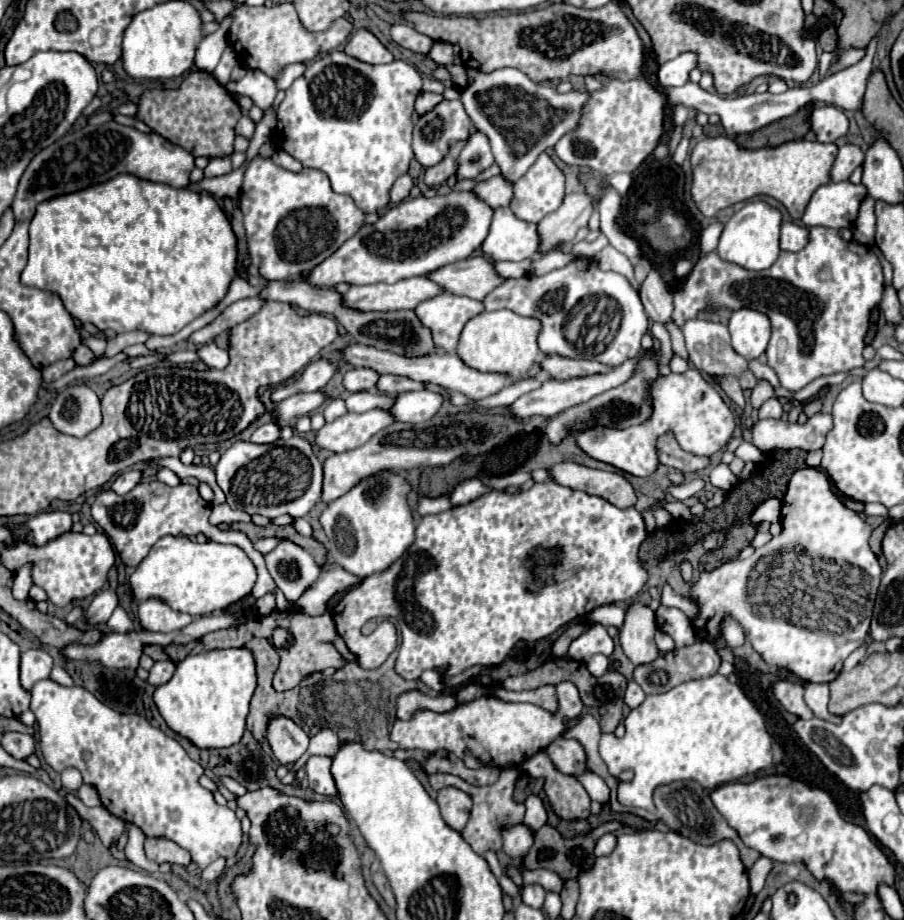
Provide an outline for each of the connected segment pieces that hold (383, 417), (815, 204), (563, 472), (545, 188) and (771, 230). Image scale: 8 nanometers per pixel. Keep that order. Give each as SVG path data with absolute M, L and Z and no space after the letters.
M371 409L367 413L347 413L331 423L325 423L315 433L315 445L335 453L349 451L363 445L387 425L391 425L391 415L381 409Z
M849 181L821 185L805 209L803 223L807 227L831 229L853 227L865 195L867 189L863 185L853 185Z
M557 463L549 469L549 475L555 483L571 489L581 489L587 491L589 495L597 495L607 499L619 509L633 507L637 497L629 481L617 473L609 471L599 471L599 469L589 469L579 463Z
M543 153L535 165L515 183L515 195L511 199L511 211L527 221L539 223L545 215L553 213L565 197L565 175L555 167L547 153Z
M751 201L725 223L725 229L721 233L717 251L719 251L723 261L737 263L745 269L761 271L761 269L771 267L775 263L775 259L779 257L779 253L781 253L781 249L779 249L779 231L781 231L781 213L779 213L779 209L771 207L765 201Z

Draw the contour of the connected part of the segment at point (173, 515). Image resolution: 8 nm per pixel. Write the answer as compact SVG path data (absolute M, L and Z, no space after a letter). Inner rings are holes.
M141 481L135 489L131 489L125 495L117 495L113 491L101 491L97 495L95 503L91 505L91 515L93 515L95 523L109 535L109 541L111 541L113 549L119 553L121 561L127 567L137 567L149 555L151 547L165 535L193 537L197 533L203 533L211 541L235 543L235 545L243 547L243 551L247 551L247 555L251 555L251 561L257 567L257 583L255 583L253 593L251 593L253 597L263 597L265 593L271 593L271 595L275 595L279 611L293 609L295 603L285 599L283 591L279 591L279 587L275 585L275 581L271 579L271 575L265 567L263 555L255 551L255 547L247 539L247 535L237 533L237 531L221 531L221 529L213 527L209 523L209 513L211 513L211 505L205 499L201 499L195 485L169 487L169 485L159 483L159 481Z

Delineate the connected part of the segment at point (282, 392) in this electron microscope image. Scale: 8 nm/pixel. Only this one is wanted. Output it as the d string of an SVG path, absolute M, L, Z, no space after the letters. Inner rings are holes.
M317 359L317 361L311 361L303 373L301 373L301 381L291 381L283 387L277 387L273 393L271 393L271 399L273 401L283 401L287 397L291 397L293 393L307 393L307 391L319 391L323 389L329 379L335 375L337 371L337 365L329 359Z

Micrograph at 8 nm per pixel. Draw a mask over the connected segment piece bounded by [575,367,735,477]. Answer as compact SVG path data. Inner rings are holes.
M691 367L685 373L659 375L649 385L653 411L647 421L625 429L603 427L601 431L579 431L575 435L577 447L589 457L609 463L635 477L649 477L655 473L655 469L659 467L655 441L667 431L675 433L681 449L693 455L711 457L719 449L725 449L735 431L735 413L725 405L713 383L709 383L697 369Z

